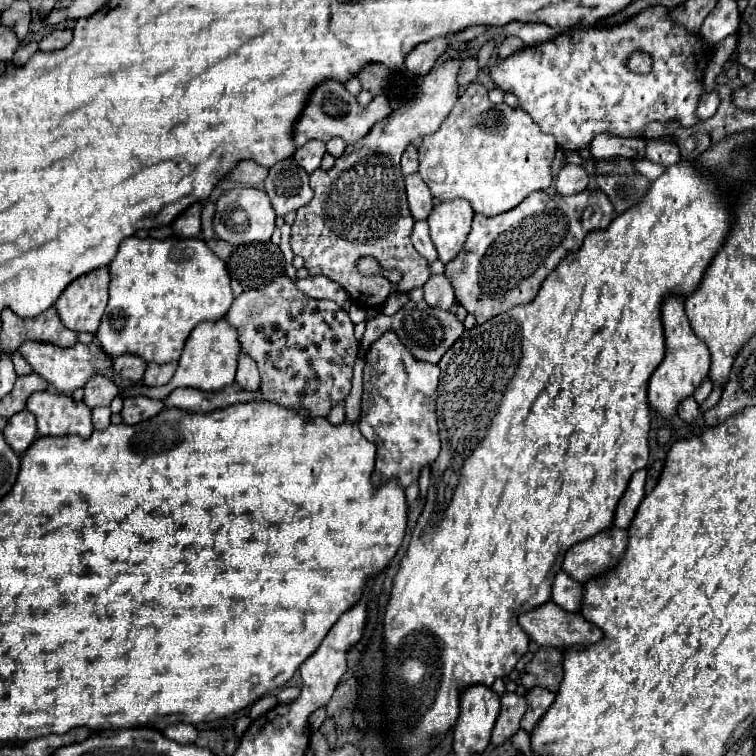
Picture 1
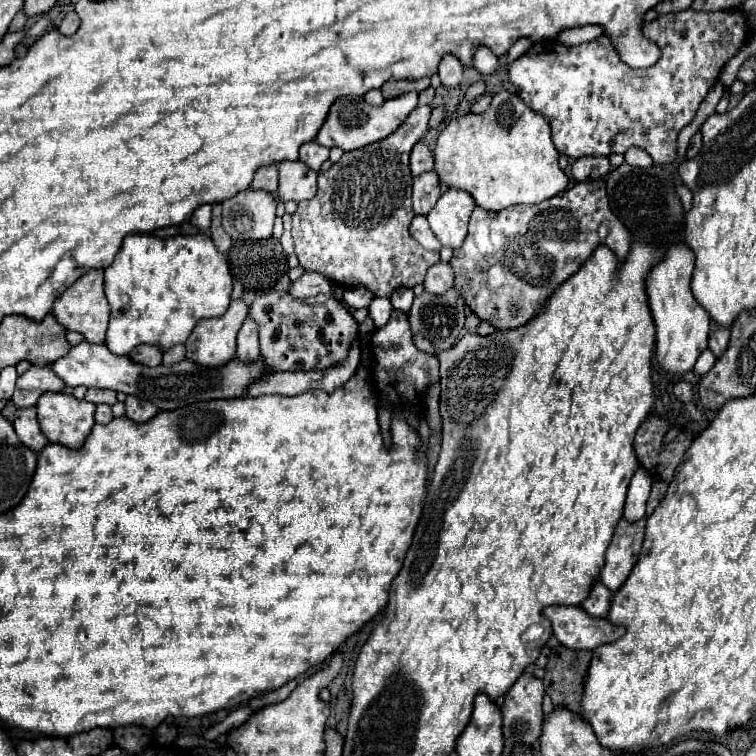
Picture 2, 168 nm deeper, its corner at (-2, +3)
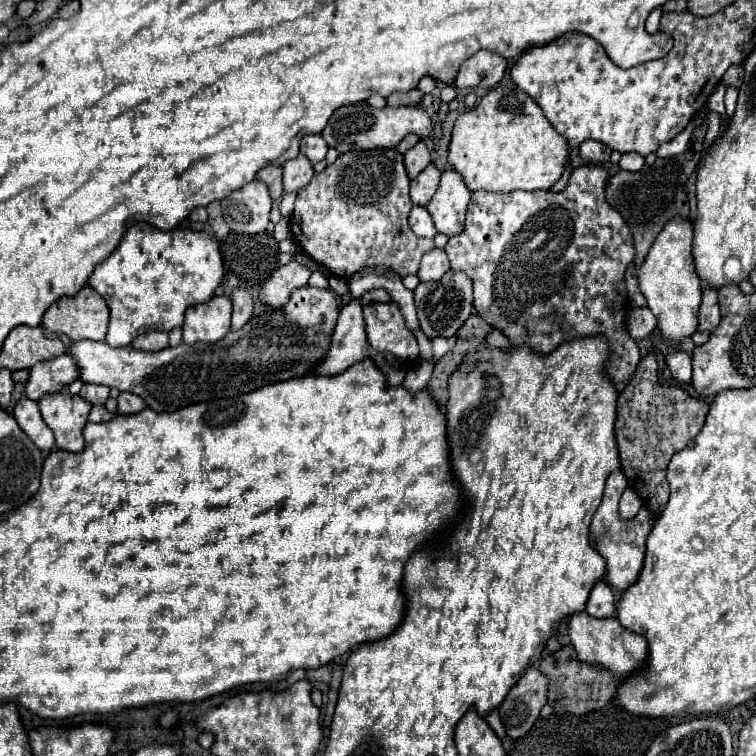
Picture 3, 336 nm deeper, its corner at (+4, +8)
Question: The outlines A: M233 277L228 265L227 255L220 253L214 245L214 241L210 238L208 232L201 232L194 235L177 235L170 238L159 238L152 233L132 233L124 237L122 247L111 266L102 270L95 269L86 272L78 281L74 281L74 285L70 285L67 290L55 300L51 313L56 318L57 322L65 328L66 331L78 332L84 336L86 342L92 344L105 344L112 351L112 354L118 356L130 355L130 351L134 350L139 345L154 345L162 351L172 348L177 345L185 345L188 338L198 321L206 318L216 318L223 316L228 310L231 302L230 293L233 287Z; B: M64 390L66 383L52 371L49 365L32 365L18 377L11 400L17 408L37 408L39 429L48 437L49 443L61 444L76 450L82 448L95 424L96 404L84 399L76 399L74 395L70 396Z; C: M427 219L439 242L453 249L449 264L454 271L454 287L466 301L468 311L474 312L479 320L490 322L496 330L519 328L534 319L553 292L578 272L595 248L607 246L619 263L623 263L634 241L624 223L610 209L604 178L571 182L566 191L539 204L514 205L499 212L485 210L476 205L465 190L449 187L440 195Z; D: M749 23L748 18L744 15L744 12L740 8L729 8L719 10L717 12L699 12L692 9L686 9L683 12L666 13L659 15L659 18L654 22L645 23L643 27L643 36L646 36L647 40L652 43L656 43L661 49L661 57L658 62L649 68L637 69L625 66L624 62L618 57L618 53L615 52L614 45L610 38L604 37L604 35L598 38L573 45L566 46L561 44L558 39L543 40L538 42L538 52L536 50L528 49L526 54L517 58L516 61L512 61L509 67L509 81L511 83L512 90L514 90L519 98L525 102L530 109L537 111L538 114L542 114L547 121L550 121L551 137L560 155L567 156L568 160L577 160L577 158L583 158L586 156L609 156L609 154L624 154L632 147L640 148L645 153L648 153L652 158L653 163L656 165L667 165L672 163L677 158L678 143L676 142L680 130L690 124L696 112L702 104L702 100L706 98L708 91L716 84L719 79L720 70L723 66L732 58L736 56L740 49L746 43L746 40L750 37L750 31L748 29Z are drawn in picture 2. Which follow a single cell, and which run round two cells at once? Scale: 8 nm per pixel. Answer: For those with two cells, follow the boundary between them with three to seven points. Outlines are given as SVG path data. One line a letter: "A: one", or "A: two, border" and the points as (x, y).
A: two, border (103, 271), (103, 294), (110, 308), (104, 336), (105, 343)
B: two, border (63, 392), (49, 391), (44, 393), (35, 403), (35, 407)
C: two, border (477, 205), (471, 211), (465, 238), (460, 245), (453, 249)
D: one

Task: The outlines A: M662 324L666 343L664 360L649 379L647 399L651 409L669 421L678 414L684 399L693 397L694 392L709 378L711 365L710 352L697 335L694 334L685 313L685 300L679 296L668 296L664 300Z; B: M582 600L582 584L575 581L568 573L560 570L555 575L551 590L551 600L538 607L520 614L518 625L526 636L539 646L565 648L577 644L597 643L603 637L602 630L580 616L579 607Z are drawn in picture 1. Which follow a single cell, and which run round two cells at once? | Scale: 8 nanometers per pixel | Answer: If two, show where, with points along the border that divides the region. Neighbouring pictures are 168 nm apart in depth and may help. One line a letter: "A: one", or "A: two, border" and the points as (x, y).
A: one
B: two, border (550, 600), (565, 610), (578, 612)

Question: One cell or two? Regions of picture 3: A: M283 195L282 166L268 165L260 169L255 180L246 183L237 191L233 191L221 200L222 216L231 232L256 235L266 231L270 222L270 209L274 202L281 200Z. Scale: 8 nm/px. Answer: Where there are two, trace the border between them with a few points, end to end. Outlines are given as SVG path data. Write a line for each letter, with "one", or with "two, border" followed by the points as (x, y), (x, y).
A: two, border (255, 180), (257, 179), (265, 185), (269, 197), (274, 201)

